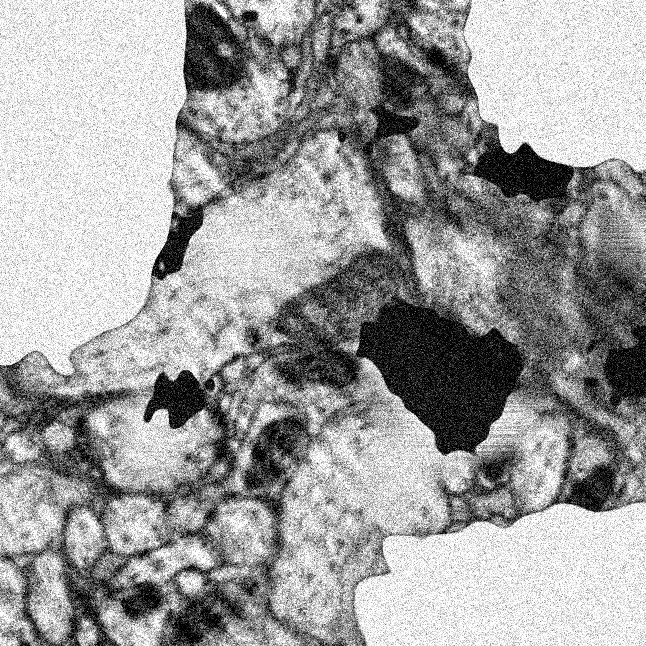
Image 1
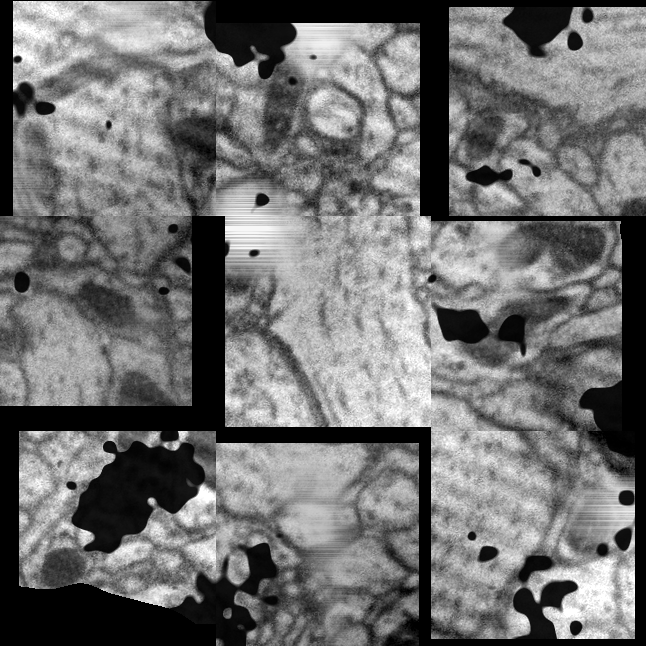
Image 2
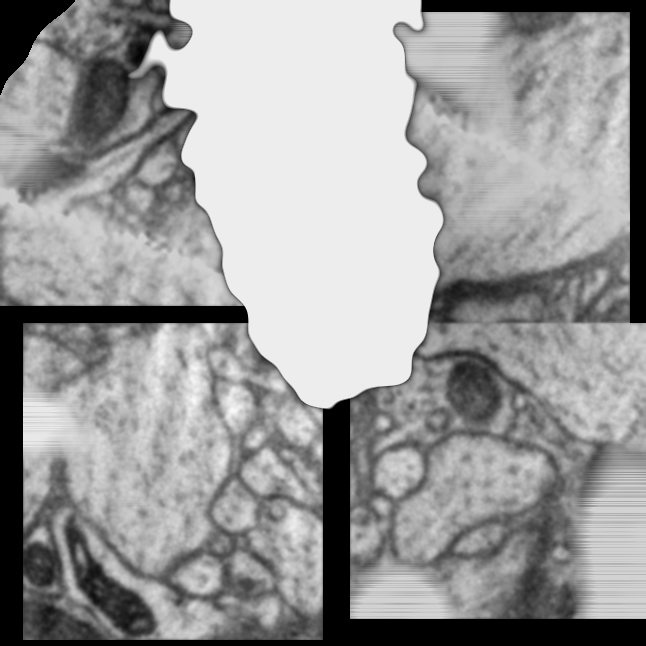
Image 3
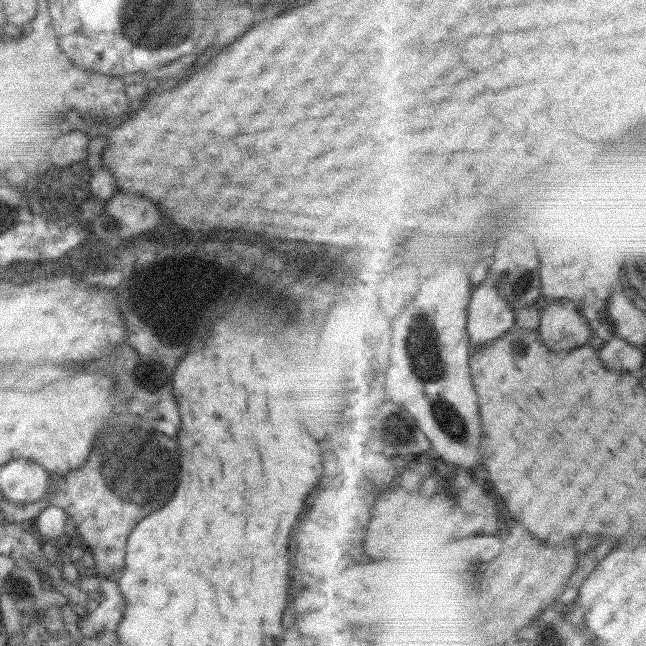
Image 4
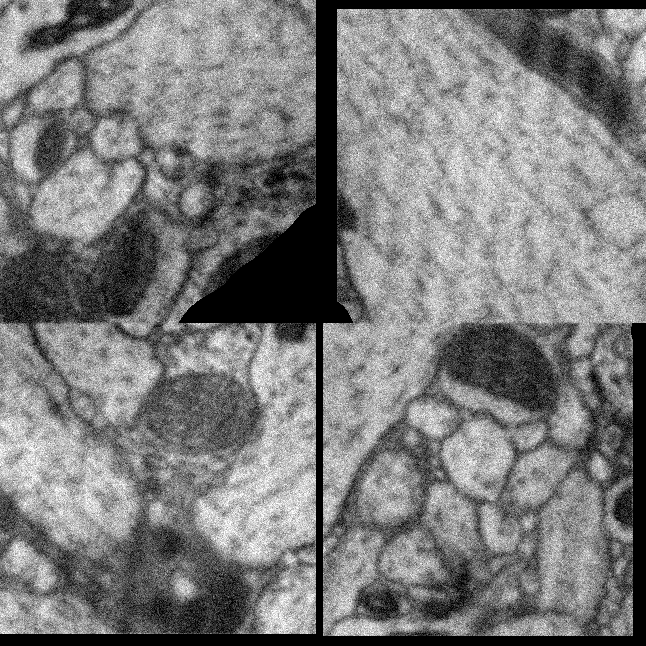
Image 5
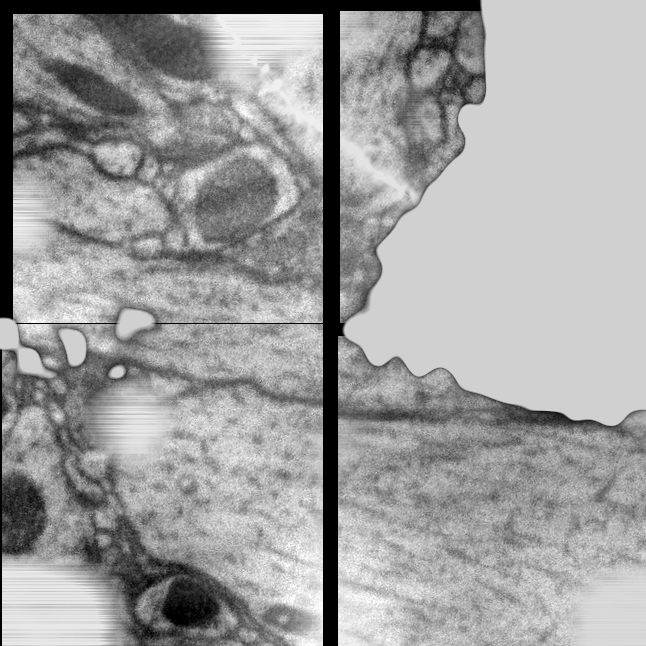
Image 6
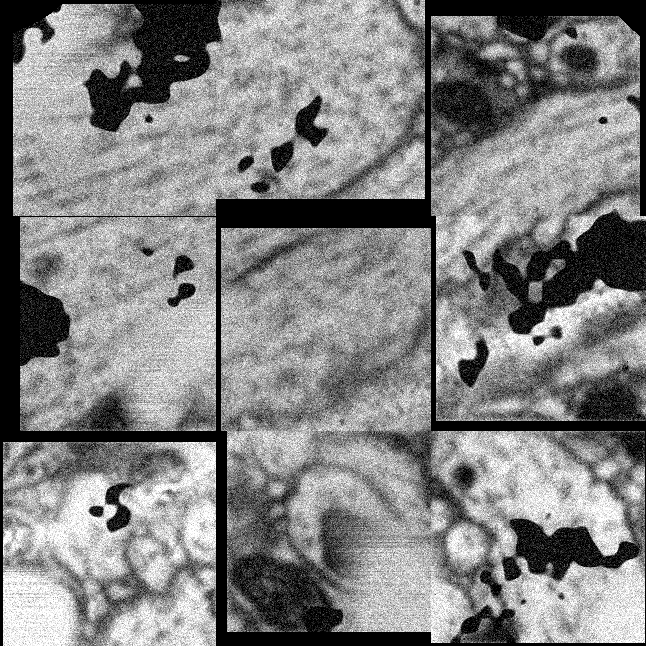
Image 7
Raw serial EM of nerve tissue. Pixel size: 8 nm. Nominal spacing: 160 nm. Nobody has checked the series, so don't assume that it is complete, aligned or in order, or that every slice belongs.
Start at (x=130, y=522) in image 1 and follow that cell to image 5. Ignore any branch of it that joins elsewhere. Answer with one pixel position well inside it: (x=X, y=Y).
(x=475, y=456)

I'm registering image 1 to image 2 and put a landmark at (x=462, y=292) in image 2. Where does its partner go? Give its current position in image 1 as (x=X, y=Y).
(x=253, y=53)

